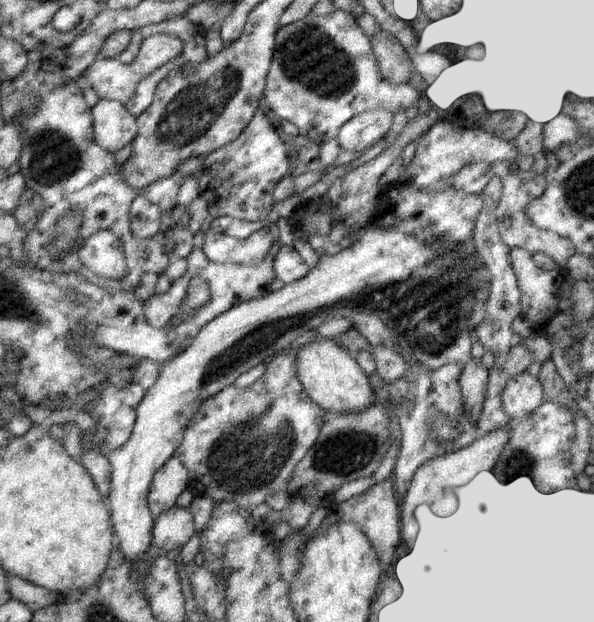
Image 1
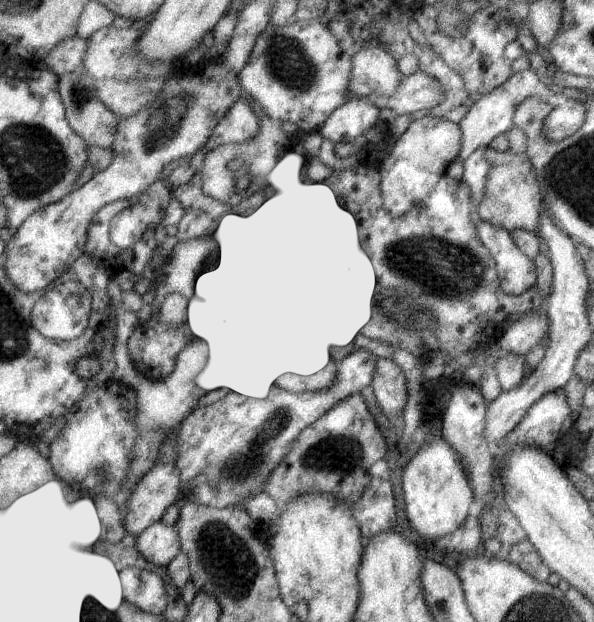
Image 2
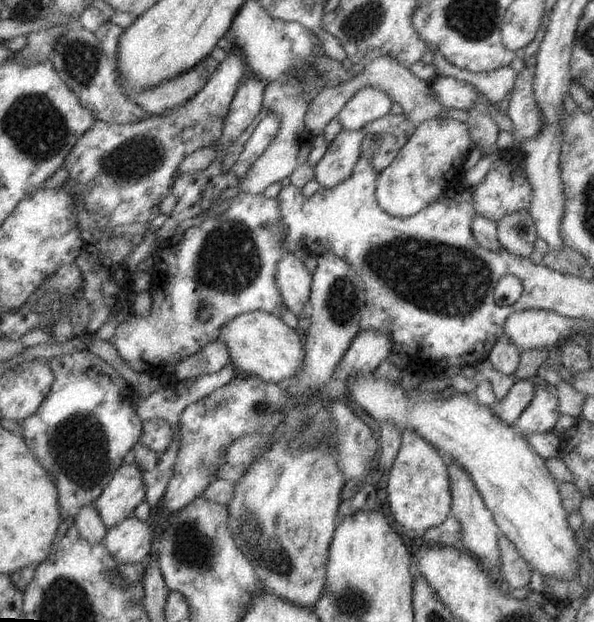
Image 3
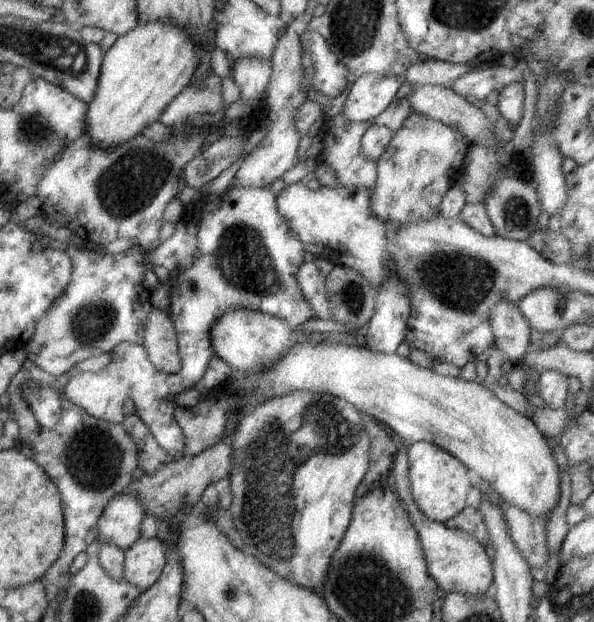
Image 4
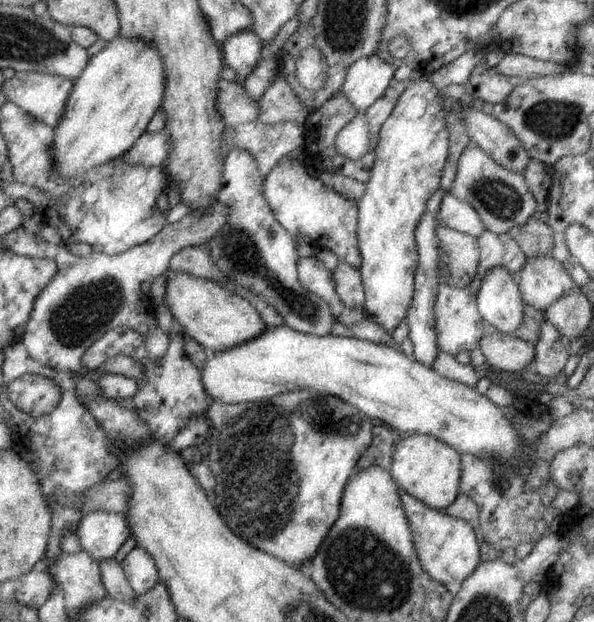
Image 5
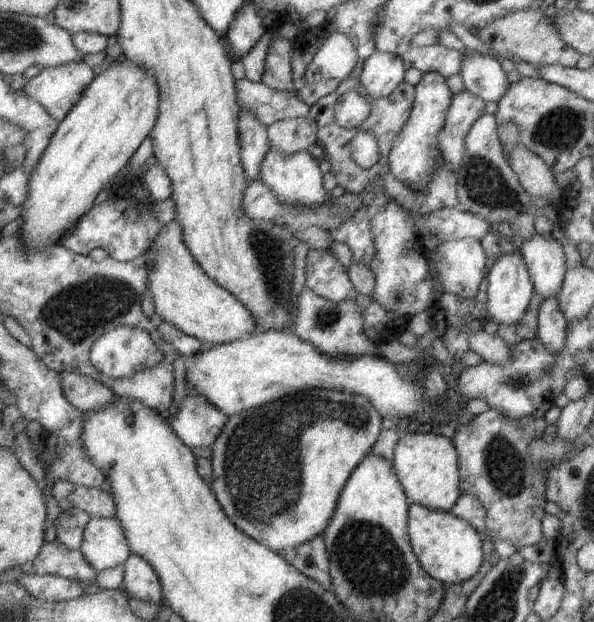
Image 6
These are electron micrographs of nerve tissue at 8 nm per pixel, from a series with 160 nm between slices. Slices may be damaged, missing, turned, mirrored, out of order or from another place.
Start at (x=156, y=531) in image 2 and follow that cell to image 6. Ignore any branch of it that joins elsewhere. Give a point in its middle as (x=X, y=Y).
(x=139, y=580)

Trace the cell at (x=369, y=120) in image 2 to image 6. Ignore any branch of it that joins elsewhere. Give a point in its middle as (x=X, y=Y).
(x=381, y=72)

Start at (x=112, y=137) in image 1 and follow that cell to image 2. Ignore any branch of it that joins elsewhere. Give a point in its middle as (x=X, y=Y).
(x=88, y=116)

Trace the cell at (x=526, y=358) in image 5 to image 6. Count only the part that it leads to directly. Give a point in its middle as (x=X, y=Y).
(x=492, y=349)

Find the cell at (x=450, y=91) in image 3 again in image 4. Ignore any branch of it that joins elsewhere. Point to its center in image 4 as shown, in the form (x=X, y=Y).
(x=478, y=84)

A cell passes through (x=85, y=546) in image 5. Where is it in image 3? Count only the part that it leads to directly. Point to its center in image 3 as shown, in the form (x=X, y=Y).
(x=126, y=490)

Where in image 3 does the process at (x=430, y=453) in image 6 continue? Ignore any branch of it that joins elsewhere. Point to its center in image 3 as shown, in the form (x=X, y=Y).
(x=419, y=493)

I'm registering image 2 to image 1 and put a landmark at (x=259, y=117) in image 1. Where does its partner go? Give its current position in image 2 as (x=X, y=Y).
(x=235, y=121)

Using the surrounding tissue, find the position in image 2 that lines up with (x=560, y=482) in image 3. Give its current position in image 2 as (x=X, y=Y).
(x=576, y=472)

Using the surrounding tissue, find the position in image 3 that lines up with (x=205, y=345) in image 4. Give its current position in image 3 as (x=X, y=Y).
(x=196, y=336)

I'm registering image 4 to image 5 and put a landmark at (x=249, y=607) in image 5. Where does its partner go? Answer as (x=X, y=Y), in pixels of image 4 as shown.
(x=253, y=610)

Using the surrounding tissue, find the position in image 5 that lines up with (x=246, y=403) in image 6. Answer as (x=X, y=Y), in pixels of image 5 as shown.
(x=240, y=400)

